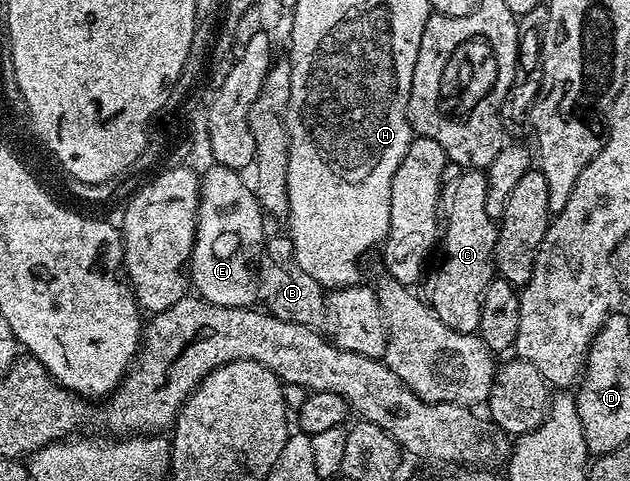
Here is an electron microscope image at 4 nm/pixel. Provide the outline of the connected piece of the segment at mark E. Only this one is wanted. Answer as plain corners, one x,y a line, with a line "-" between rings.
211,164
207,171
202,171
199,183
199,215
191,249
189,282
198,297
218,306
254,307
261,298
257,263
265,246
265,215
254,189
243,183
243,177
238,170

